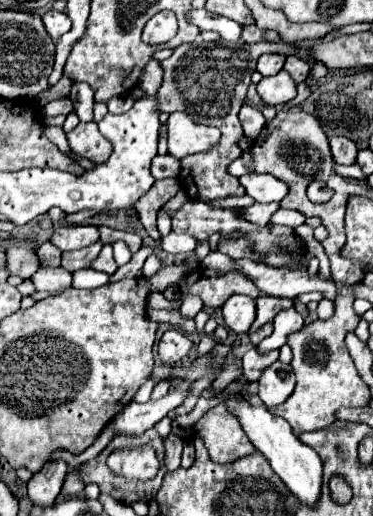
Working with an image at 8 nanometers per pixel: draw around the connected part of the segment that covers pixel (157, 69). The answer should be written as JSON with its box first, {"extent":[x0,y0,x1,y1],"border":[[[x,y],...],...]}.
{"extent":[139,60,163,97],"border":[[[150,60],[146,69],[144,69],[144,75],[140,78],[139,86],[144,91],[144,97],[150,97],[155,95],[163,80],[163,70],[160,66],[160,62],[157,60]]]}

